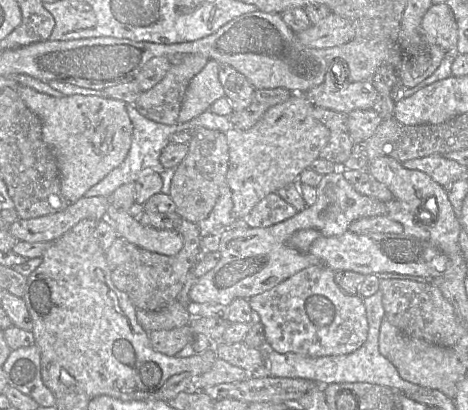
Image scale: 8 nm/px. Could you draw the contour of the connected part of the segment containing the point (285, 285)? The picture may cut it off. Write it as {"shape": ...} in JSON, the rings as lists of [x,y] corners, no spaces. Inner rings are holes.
{"shape":[[[312,264],[248,299],[263,325],[267,350],[316,358],[348,354],[364,343],[368,323],[362,298],[342,292],[334,282],[333,272],[320,264]]]}

